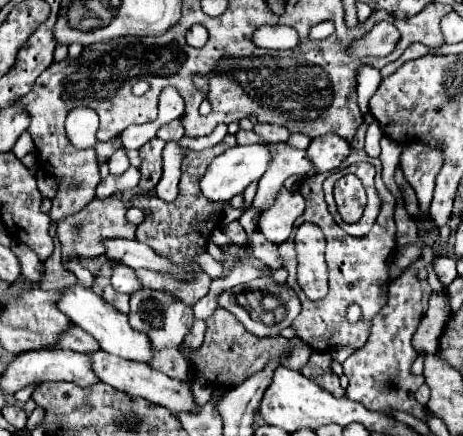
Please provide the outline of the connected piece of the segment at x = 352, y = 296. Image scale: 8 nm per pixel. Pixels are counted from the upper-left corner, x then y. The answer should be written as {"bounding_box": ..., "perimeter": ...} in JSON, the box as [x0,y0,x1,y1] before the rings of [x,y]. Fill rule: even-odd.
{"bounding_box":[278,148,396,352],"perimeter":[[[352,148],[352,150],[350,150],[350,156],[346,158],[346,166],[348,166],[348,164],[356,164],[356,162],[362,162],[362,160],[366,160],[366,162],[370,162],[370,164],[374,164],[374,168],[376,168],[376,190],[378,190],[378,196],[380,196],[380,200],[382,200],[382,206],[380,206],[380,214],[378,214],[378,218],[376,218],[376,222],[374,222],[374,226],[372,226],[372,230],[370,230],[370,232],[368,232],[366,236],[360,236],[360,238],[356,238],[356,236],[350,236],[350,234],[346,234],[344,230],[340,230],[340,226],[338,226],[338,224],[334,222],[334,218],[332,218],[332,214],[328,212],[328,208],[326,208],[326,204],[324,204],[324,196],[320,196],[320,184],[322,184],[322,180],[324,180],[324,178],[320,178],[320,180],[318,180],[318,176],[316,176],[316,180],[312,180],[312,178],[304,178],[304,180],[300,182],[300,192],[302,192],[302,196],[304,196],[304,190],[306,190],[306,198],[304,198],[304,200],[306,200],[306,210],[304,210],[304,214],[302,214],[302,216],[300,216],[300,218],[296,220],[296,224],[294,224],[294,226],[298,228],[298,226],[300,226],[302,222],[306,222],[306,220],[310,220],[310,222],[314,222],[314,224],[320,224],[320,228],[322,228],[322,230],[324,230],[324,234],[326,234],[326,264],[328,264],[328,276],[330,276],[330,280],[328,280],[328,284],[330,284],[330,292],[328,292],[328,296],[326,296],[326,298],[322,298],[322,300],[316,300],[316,302],[312,302],[312,300],[308,300],[308,298],[306,297],[306,295],[304,294],[303,290],[300,288],[297,282],[298,262],[297,262],[296,256],[294,256],[296,252],[294,252],[294,248],[292,248],[292,238],[288,238],[286,242],[282,242],[282,244],[278,244],[278,254],[280,254],[280,260],[282,260],[282,268],[284,268],[284,270],[288,270],[288,280],[286,280],[286,284],[288,284],[288,286],[290,286],[290,288],[292,288],[292,290],[294,290],[294,292],[298,294],[298,298],[300,298],[300,302],[302,302],[302,312],[300,312],[300,314],[296,316],[296,320],[292,322],[292,326],[294,326],[294,330],[296,330],[296,334],[298,334],[298,338],[302,338],[302,340],[304,340],[304,342],[306,342],[306,344],[308,344],[310,348],[314,348],[314,350],[320,350],[320,352],[328,352],[328,350],[332,350],[332,348],[336,348],[336,346],[350,346],[350,348],[360,348],[360,346],[364,346],[364,344],[366,344],[366,338],[368,338],[368,330],[366,330],[366,328],[368,328],[368,322],[366,322],[366,320],[368,320],[368,318],[372,318],[372,316],[374,316],[374,312],[376,312],[376,310],[380,310],[380,308],[384,306],[384,300],[386,300],[386,292],[380,292],[380,286],[382,286],[382,284],[386,282],[386,278],[388,278],[388,264],[390,264],[390,254],[392,254],[392,250],[394,250],[394,246],[396,246],[396,224],[394,224],[394,196],[392,196],[392,192],[390,192],[390,190],[388,190],[388,188],[384,186],[384,182],[382,182],[382,164],[380,164],[380,160],[378,160],[378,158],[370,158],[370,156],[366,156],[366,152],[364,152],[364,150],[354,150],[354,148]],[[350,302],[356,302],[356,304],[360,304],[360,308],[362,308],[362,314],[364,314],[364,318],[366,318],[366,320],[360,320],[358,324],[348,324],[348,322],[346,322],[346,318],[344,318],[344,312],[346,312],[346,306],[348,306]]]}

